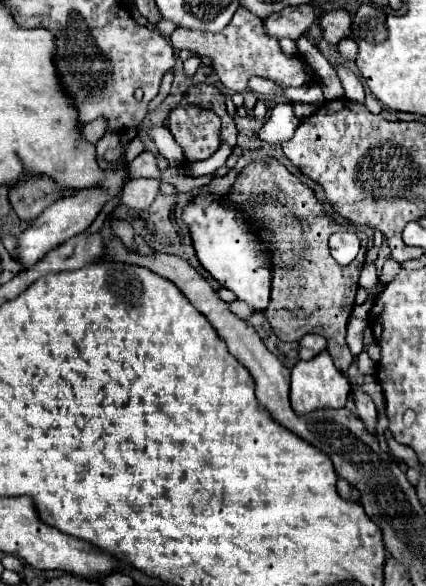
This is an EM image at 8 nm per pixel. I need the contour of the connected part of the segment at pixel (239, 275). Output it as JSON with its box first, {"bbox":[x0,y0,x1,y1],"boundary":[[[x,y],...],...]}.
{"bbox":[183,194,271,312],"boundary":[[[201,194],[185,206],[183,220],[187,222],[193,238],[193,246],[201,266],[225,288],[229,288],[237,300],[243,300],[255,312],[269,304],[271,290],[271,260],[263,244],[253,234],[251,222],[237,210],[225,206],[223,200],[217,200],[209,194]]]}

